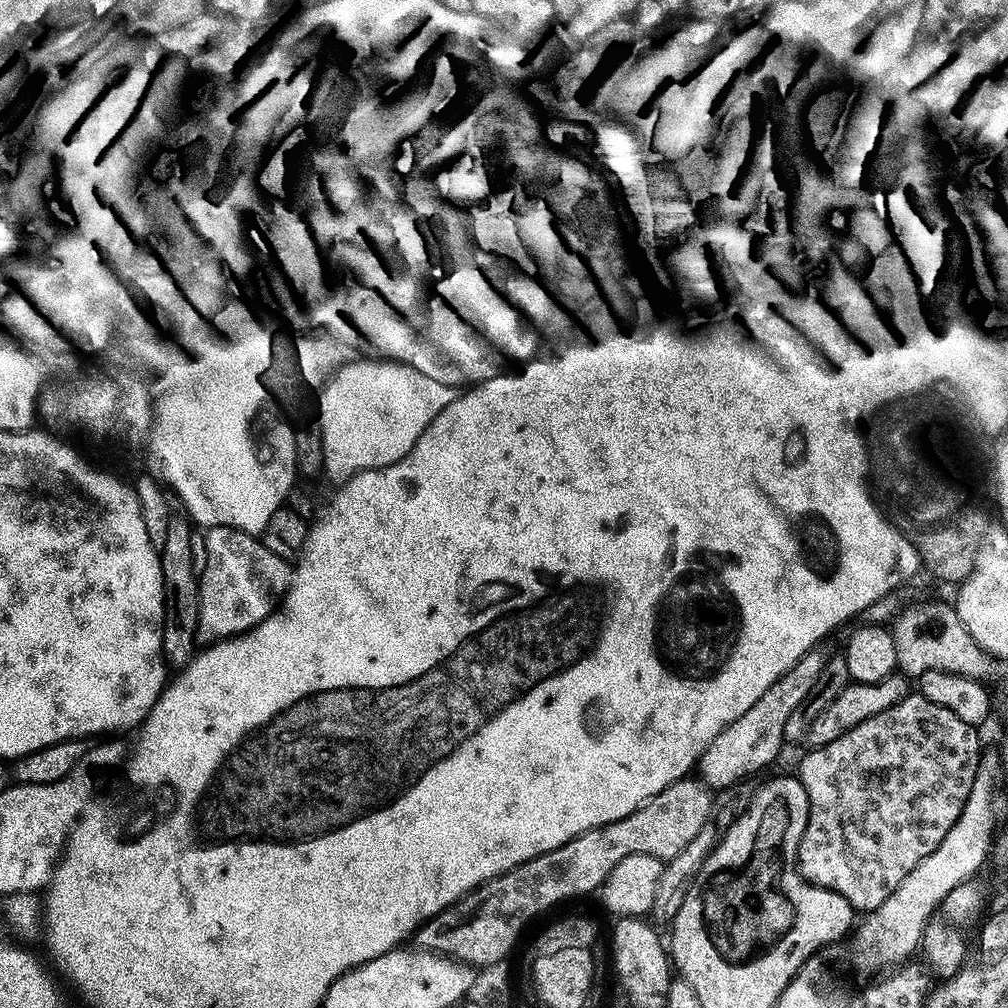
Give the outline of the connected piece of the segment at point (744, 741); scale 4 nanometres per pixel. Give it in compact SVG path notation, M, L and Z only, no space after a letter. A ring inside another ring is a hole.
M814 646L802 658L798 658L798 662L794 662L786 674L779 676L768 687L766 694L762 694L762 698L758 698L758 702L754 702L746 714L742 714L742 718L730 722L730 726L726 726L726 730L722 730L722 734L710 742L708 749L700 755L698 779L701 784L710 790L734 786L755 777L755 772L770 767L779 758L780 747L786 744L786 718L790 718L790 714L794 714L794 706L802 706L806 694L814 690L814 682L818 682L818 674L829 658L829 653L822 649Z

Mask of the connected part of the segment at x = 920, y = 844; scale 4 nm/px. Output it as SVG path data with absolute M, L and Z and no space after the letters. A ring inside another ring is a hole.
M912 690L898 702L894 702L890 710L882 710L882 714L874 714L874 718L866 718L866 722L854 726L854 730L846 730L842 738L834 738L834 742L826 742L826 746L808 750L808 753L800 760L800 772L798 771L798 778L806 790L808 799L806 830L802 834L796 851L796 863L800 875L809 884L816 884L819 888L829 888L830 891L846 898L846 902L850 902L850 906L857 913L867 914L878 906L882 906L882 902L886 902L886 898L890 898L890 894L898 890L902 878L905 878L906 874L910 873L910 870L914 869L922 858L926 858L942 842L946 834L950 833L950 828L962 814L982 753L980 736L976 732L979 731L973 725L962 722L962 718L957 718L952 711L938 706L935 702L930 702L930 698L926 698L918 690Z

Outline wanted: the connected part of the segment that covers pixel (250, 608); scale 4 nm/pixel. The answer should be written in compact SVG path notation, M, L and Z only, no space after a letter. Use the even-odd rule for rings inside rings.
M214 526L203 533L206 542L206 570L200 577L200 627L198 629L205 641L215 642L226 640L229 636L241 636L254 626L262 623L267 616L277 611L278 605L284 599L284 593L292 582L293 569L289 561L278 558L259 535L244 532L240 528L230 526Z

